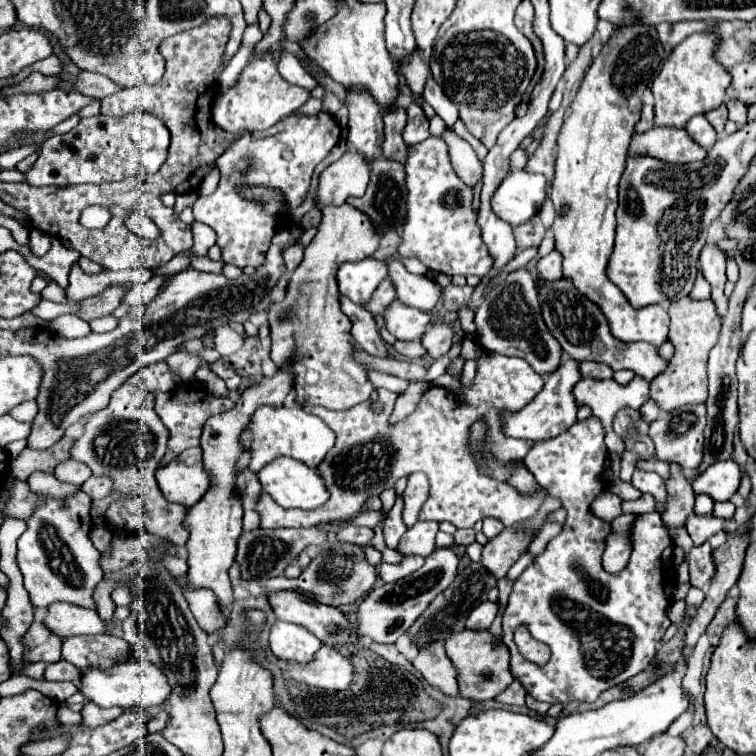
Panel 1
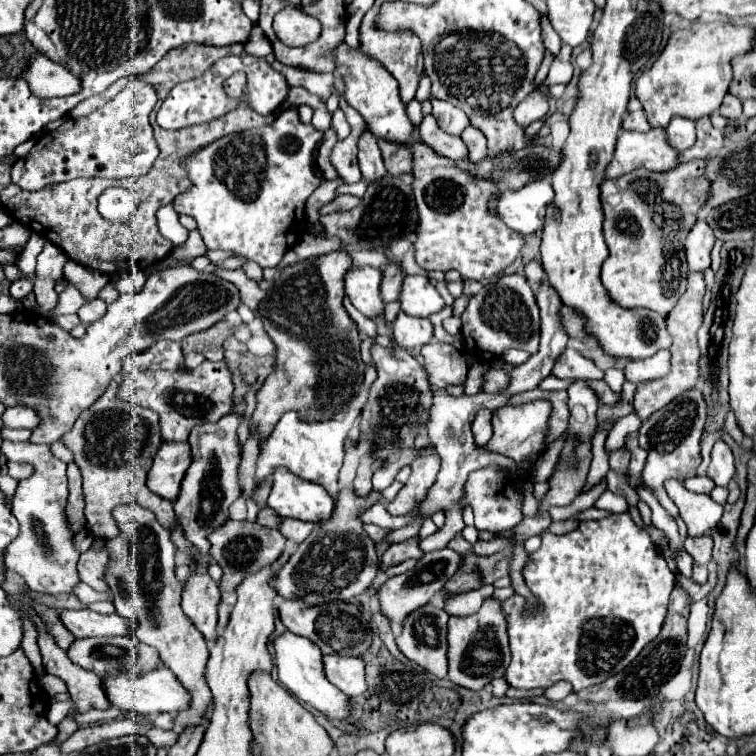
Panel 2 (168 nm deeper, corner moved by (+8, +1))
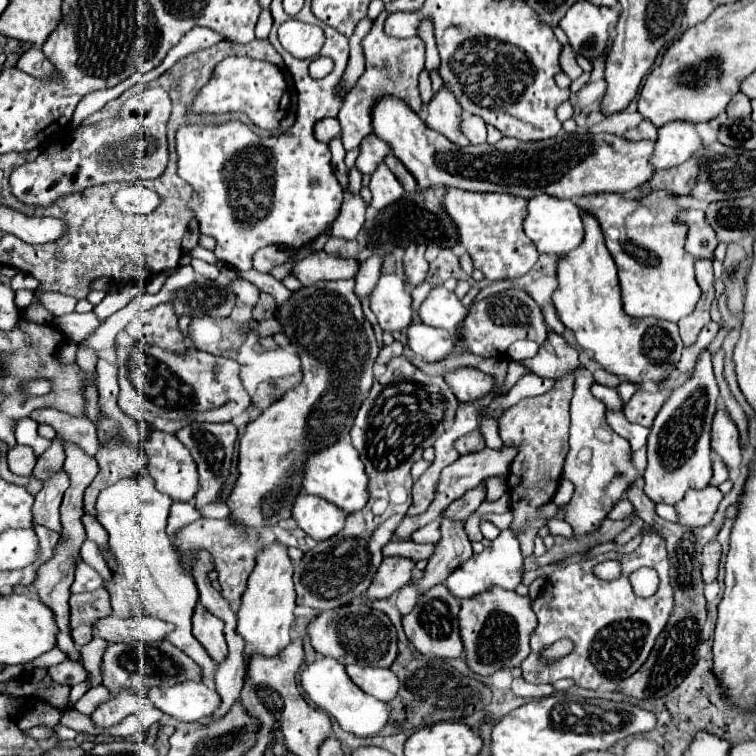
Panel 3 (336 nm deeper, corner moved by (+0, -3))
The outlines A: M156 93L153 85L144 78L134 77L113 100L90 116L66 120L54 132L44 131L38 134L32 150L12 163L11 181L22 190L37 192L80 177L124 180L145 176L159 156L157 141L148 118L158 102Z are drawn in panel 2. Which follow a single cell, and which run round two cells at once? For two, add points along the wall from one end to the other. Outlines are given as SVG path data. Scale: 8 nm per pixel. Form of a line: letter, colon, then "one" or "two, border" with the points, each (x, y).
A: one

